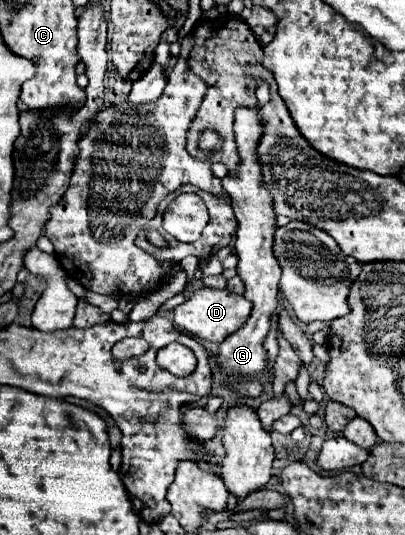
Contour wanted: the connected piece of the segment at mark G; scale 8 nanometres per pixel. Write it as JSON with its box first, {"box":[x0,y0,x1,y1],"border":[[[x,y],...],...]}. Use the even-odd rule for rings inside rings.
{"box":[217,108,281,376],"border":[[[239,108],[239,112],[235,112],[235,140],[237,140],[237,152],[239,152],[243,164],[241,164],[239,176],[221,178],[221,186],[231,196],[231,206],[233,206],[235,218],[239,222],[237,240],[235,240],[235,252],[239,258],[237,276],[245,284],[243,296],[253,302],[251,316],[243,324],[243,328],[229,334],[219,344],[217,364],[219,364],[219,372],[225,376],[255,376],[267,368],[263,340],[269,334],[271,316],[275,314],[275,310],[279,306],[277,286],[279,286],[279,278],[281,278],[281,268],[275,260],[273,248],[271,248],[271,240],[273,240],[273,232],[275,232],[277,224],[275,224],[275,214],[271,212],[271,194],[263,188],[259,160],[255,160],[255,144],[259,140],[259,130],[261,130],[261,122],[259,122],[259,116],[255,110]]]}

